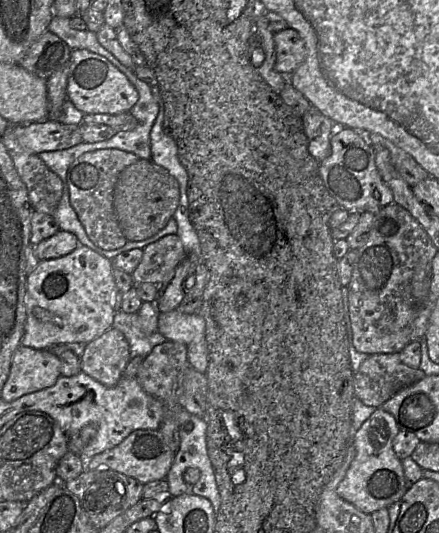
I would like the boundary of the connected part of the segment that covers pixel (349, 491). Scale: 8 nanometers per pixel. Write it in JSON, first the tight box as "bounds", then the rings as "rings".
{"bounds":[337,407,408,514],"rings":[[[379,407],[372,413],[352,438],[355,457],[337,487],[339,497],[367,514],[388,508],[402,499],[408,489],[408,484],[402,462],[393,450],[393,440],[399,431],[394,417],[388,412]]]}

